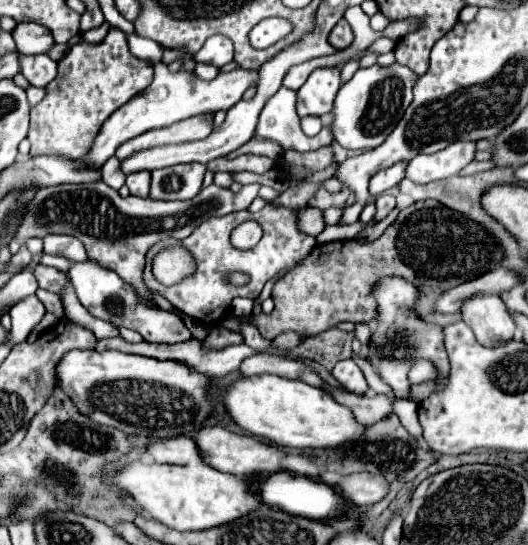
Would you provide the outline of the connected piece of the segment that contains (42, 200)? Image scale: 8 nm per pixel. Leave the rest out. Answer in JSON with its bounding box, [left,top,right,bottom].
[16,184,261,300]

